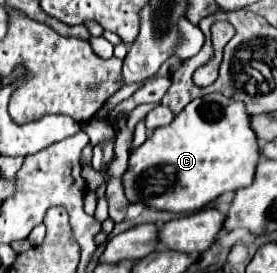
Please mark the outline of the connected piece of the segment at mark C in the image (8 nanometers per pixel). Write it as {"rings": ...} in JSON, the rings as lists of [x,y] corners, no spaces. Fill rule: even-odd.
{"rings":[[[208,94],[192,100],[168,126],[160,126],[152,136],[130,154],[124,174],[124,190],[130,202],[142,202],[156,210],[196,212],[228,190],[240,190],[252,184],[256,164],[260,160],[258,138],[250,128],[250,116],[244,104],[222,94]]]}

